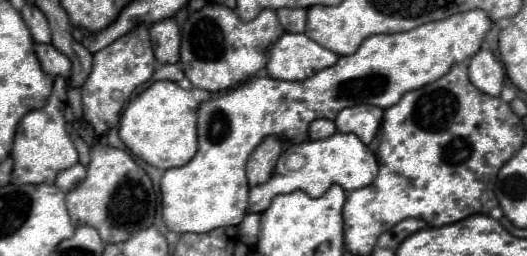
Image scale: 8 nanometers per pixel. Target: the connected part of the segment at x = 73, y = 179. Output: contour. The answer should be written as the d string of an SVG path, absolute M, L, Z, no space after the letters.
M75 163L73 167L69 167L57 175L55 185L67 193L67 189L75 189L75 185L79 185L79 181L83 181L85 173L87 173L85 167L81 163Z

